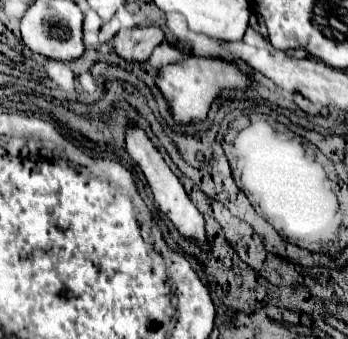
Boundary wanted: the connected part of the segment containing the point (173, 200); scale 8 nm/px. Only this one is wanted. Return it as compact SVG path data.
M128 124L128 130L126 130L126 152L132 156L132 160L140 166L140 170L144 172L150 188L152 188L152 194L154 194L154 200L158 202L160 210L168 210L168 218L174 222L174 226L178 228L178 232L182 236L188 236L192 240L196 240L204 250L210 248L208 240L206 240L206 234L204 234L204 218L202 214L196 210L196 206L190 202L184 186L180 184L180 180L176 178L176 174L168 168L168 164L164 162L162 154L158 152L158 148L150 142L148 134L136 126L136 124Z

